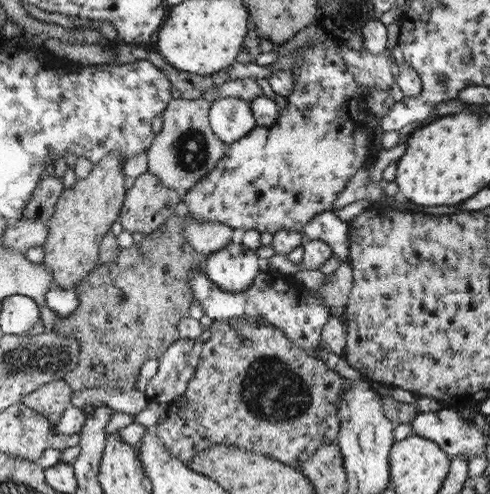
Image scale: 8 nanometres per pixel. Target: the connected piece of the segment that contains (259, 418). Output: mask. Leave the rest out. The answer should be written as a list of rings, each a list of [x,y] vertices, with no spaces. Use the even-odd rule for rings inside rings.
[[[244,315],[226,322],[214,320],[210,331],[210,338],[203,342],[202,356],[194,379],[187,385],[187,391],[174,401],[178,407],[176,418],[168,415],[164,422],[155,427],[172,457],[189,464],[198,452],[204,451],[209,445],[224,443],[248,452],[268,455],[298,469],[322,445],[336,443],[342,427],[339,418],[342,401],[339,395],[348,387],[348,379],[330,370],[322,359],[306,355],[282,330],[258,323],[257,318]]]

